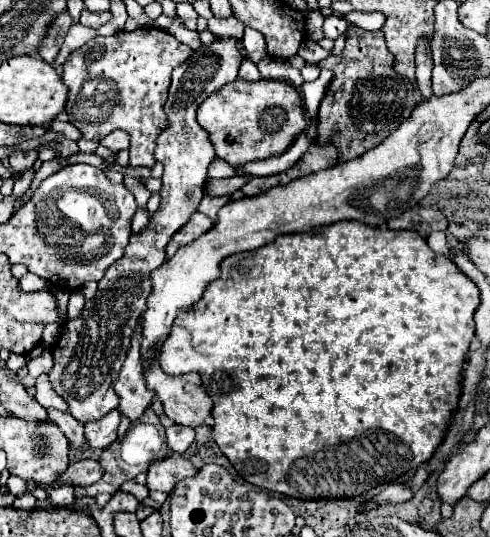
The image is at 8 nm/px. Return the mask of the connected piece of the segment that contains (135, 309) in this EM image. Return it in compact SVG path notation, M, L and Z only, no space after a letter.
M234 38L214 40L212 46L204 46L202 50L194 52L188 62L174 68L170 96L164 106L170 128L166 128L156 138L154 152L154 158L164 164L160 208L150 216L146 228L142 228L138 234L132 234L124 256L106 270L104 278L98 282L94 298L86 300L80 316L74 320L68 318L62 324L60 338L52 346L54 366L48 372L48 378L52 382L52 388L68 402L70 414L82 424L98 420L110 410L118 408L120 398L116 398L112 382L116 382L118 378L118 372L130 348L132 332L140 320L140 314L146 310L148 292L152 292L150 274L166 260L166 242L196 212L204 196L206 170L216 158L208 132L196 122L196 108L224 84L234 82L234 78L238 76L238 66L242 62L240 46L242 44Z

